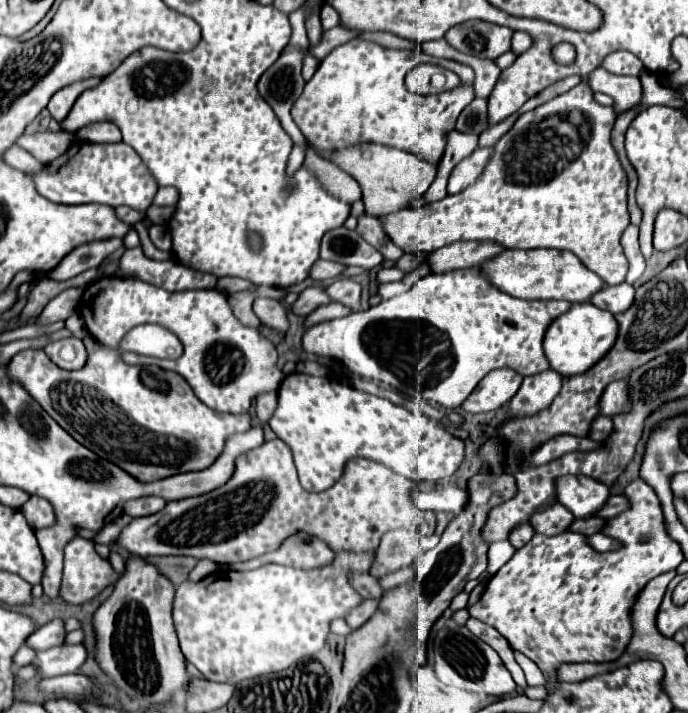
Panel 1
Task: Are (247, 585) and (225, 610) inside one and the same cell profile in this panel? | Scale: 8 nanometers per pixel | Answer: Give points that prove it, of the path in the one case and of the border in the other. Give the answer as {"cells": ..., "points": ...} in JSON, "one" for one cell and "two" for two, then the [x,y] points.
{"cells":"one","points":[[238,600]]}

